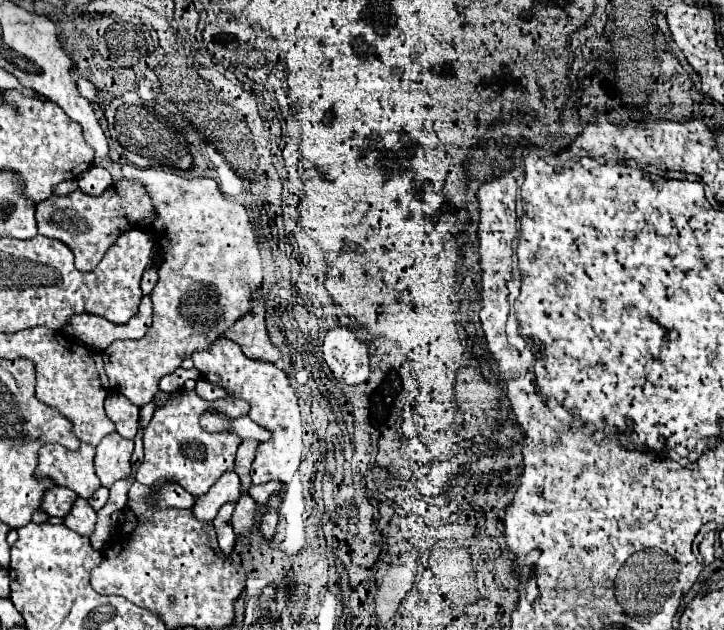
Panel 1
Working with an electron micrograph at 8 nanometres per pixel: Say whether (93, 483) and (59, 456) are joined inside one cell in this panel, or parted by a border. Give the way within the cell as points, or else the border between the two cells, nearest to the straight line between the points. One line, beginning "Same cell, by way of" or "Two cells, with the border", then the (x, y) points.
Same cell, by way of (85, 480)

